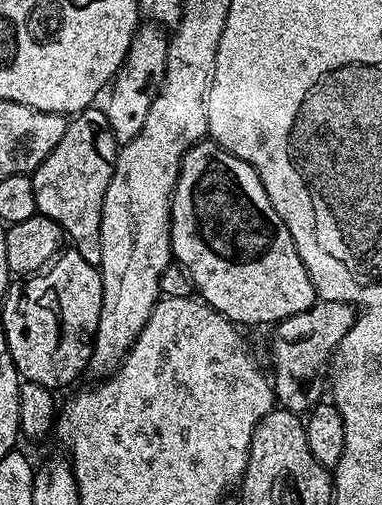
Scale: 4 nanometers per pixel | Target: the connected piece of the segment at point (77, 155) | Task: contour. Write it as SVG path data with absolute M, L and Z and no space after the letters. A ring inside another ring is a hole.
M93 106L69 119L62 142L58 142L58 146L54 146L54 150L50 150L48 157L31 173L37 213L58 222L70 244L72 240L74 251L95 265L99 265L102 258L100 223L117 155L118 145L104 109Z

